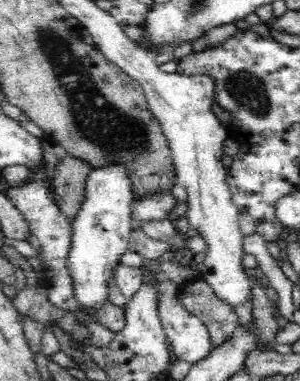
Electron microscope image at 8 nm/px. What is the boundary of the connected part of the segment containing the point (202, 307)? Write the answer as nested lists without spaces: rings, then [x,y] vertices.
[[[204,280],[180,285],[178,298],[190,314],[205,324],[212,348],[232,338],[232,332],[239,326],[235,307],[222,302]]]

